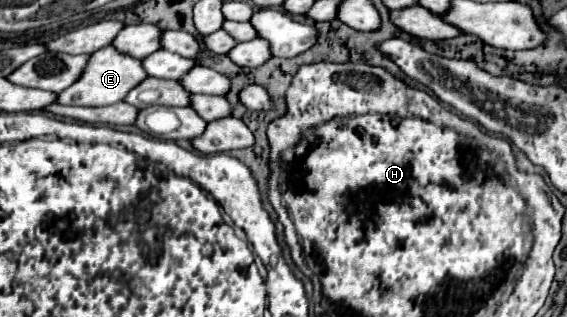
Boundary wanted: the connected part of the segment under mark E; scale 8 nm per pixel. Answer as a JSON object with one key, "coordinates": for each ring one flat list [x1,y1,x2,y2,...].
{"coordinates":[[106,46,100,48,98,52,90,54,90,60,84,68,84,72,80,74,80,78,68,86,66,90,62,90,56,96,58,104,74,104,74,106,108,106,108,104,116,104,122,102,124,96,138,86,142,80,146,78,146,72,142,68,140,60,134,60,132,56,114,52,114,48]]}

